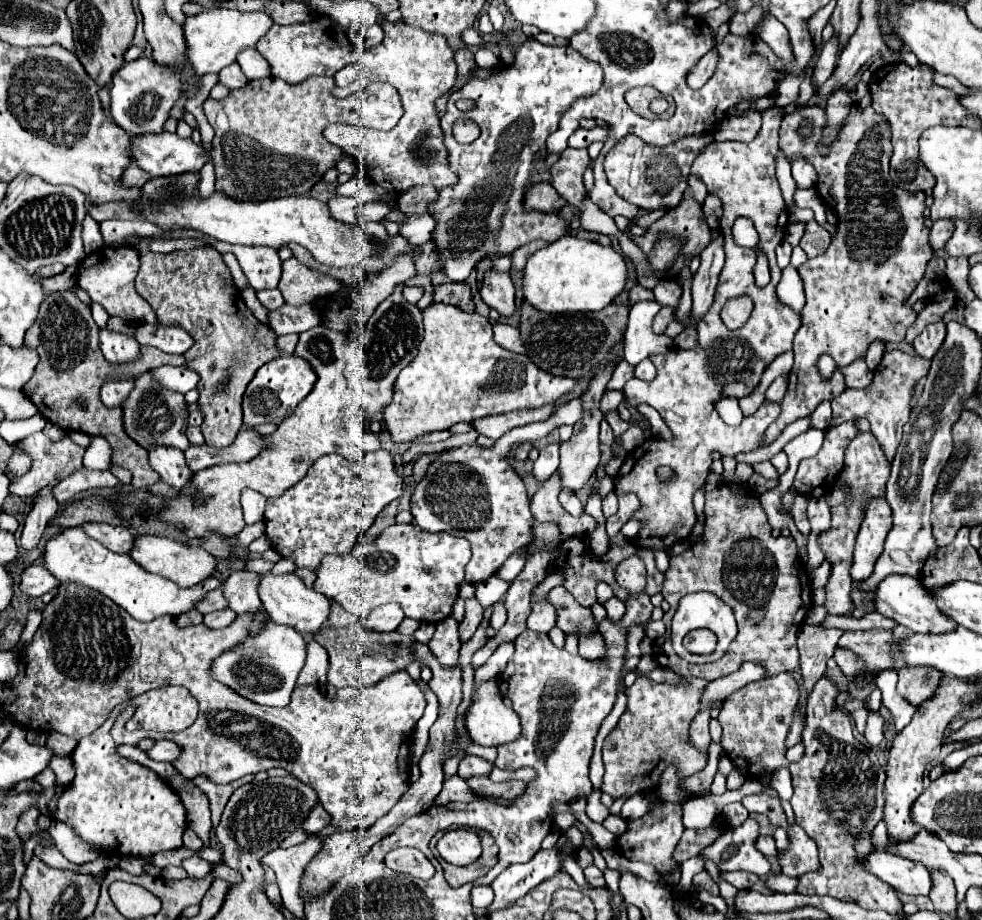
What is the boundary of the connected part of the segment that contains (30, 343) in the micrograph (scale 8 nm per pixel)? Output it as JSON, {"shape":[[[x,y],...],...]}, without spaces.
{"shape":[[[72,290],[48,294],[46,300],[42,302],[38,320],[26,332],[26,346],[38,352],[40,362],[34,370],[34,376],[24,386],[24,392],[36,404],[42,416],[52,424],[58,424],[62,430],[86,430],[86,434],[100,434],[108,438],[114,450],[112,464],[132,472],[132,486],[142,488],[158,482],[160,476],[148,466],[146,450],[138,446],[134,440],[130,440],[130,436],[126,436],[126,430],[122,428],[122,410],[106,408],[100,402],[98,392],[104,382],[136,376],[136,370],[140,370],[142,376],[148,368],[164,364],[182,366],[184,356],[166,354],[154,346],[148,346],[144,360],[138,360],[128,366],[112,366],[100,352],[98,336],[100,328],[90,314],[90,306],[84,304],[80,298],[76,298]]]}

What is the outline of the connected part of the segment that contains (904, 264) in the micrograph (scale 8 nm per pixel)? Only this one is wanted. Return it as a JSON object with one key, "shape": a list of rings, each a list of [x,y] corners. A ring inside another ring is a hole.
{"shape":[[[798,106],[792,114],[786,114],[780,126],[780,150],[784,156],[792,162],[796,154],[802,154],[806,162],[810,162],[818,172],[818,184],[816,190],[822,196],[824,202],[830,202],[830,206],[838,214],[838,234],[832,238],[830,248],[826,254],[808,260],[804,266],[798,268],[800,276],[804,278],[804,290],[806,290],[806,306],[802,308],[802,328],[798,328],[794,336],[794,366],[790,372],[790,384],[786,390],[786,396],[782,400],[782,414],[780,418],[766,428],[762,434],[760,446],[772,444],[782,430],[808,414],[814,412],[814,408],[822,400],[836,398],[846,386],[842,378],[842,368],[848,366],[854,358],[864,356],[870,342],[874,342],[880,336],[896,336],[896,342],[902,342],[906,336],[906,330],[916,320],[916,312],[910,306],[904,306],[904,300],[912,294],[916,284],[924,276],[924,268],[928,260],[932,258],[932,248],[928,244],[930,230],[924,226],[924,208],[926,208],[926,194],[924,192],[904,192],[894,190],[888,176],[888,162],[892,156],[892,142],[890,142],[890,124],[886,124],[886,118],[882,114],[876,114],[874,108],[860,108],[852,106],[846,124],[842,124],[842,132],[838,132],[838,140],[834,144],[828,144],[828,152],[820,154],[818,144],[822,140],[822,128],[826,124],[824,108],[820,106]],[[802,118],[812,118],[816,130],[810,140],[802,140],[796,134],[796,128]],[[822,354],[830,354],[836,362],[836,370],[832,378],[820,378],[816,372],[816,362]]]}

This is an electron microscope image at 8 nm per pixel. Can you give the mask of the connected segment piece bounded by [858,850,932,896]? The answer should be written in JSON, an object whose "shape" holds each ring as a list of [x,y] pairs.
{"shape":[[[872,850],[870,856],[862,856],[858,864],[862,864],[866,872],[878,876],[880,880],[884,880],[886,884],[894,886],[898,892],[904,894],[928,896],[928,890],[932,886],[930,872],[922,864],[894,856],[890,852]]]}

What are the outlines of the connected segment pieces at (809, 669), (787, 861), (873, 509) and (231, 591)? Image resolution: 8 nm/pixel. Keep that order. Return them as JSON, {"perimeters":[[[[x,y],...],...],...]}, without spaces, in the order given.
{"perimeters":[[[[806,623],[801,626],[797,646],[800,652],[800,674],[808,692],[816,684],[816,680],[826,672],[826,660],[834,654],[840,636],[842,630],[837,628],[828,629]]],[[[800,826],[788,830],[788,836],[790,836],[790,848],[782,858],[778,858],[782,872],[786,876],[796,876],[796,878],[806,872],[816,872],[818,850],[816,844],[810,840],[810,836]]],[[[876,496],[868,498],[868,502],[864,504],[864,518],[860,524],[850,570],[852,580],[856,582],[866,580],[872,574],[874,564],[884,550],[884,540],[890,528],[892,528],[892,512],[890,506],[886,504],[886,498]]],[[[236,570],[222,582],[222,592],[226,592],[228,608],[236,614],[256,612],[262,608],[258,600],[258,580],[262,576],[248,570]]]]}

